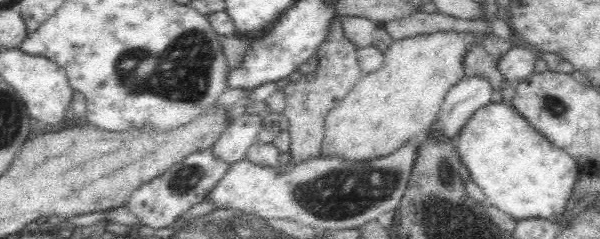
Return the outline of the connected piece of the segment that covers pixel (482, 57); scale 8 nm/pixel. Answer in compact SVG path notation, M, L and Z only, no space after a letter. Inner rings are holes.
M480 44L471 45L465 54L462 62L465 75L487 77L493 89L506 83L503 75L499 72L496 60L491 58L491 55Z

